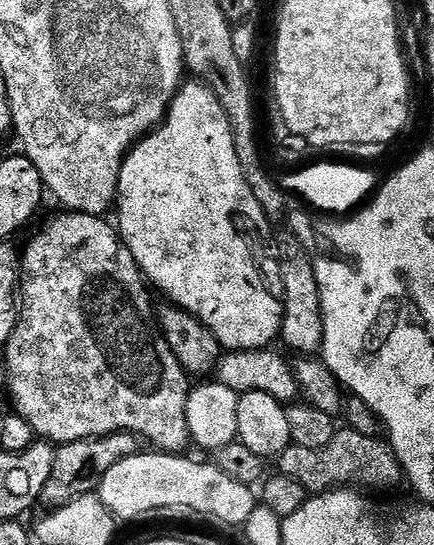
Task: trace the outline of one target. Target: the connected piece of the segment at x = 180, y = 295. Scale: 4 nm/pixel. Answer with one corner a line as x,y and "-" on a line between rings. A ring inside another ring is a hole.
190,82
182,83
181,88
177,91
177,97
173,99
173,105
169,107
169,113
166,114
164,118
164,123
160,126
153,129
152,132
149,133
148,136
141,137
140,140
137,141
136,144
130,148
129,153
125,155
125,161
123,162
123,166
121,167
121,173
119,174
119,186
117,187
117,198
115,201
115,213
117,212
117,220
115,219
116,227
119,229
119,235
122,240
124,240
125,244
129,247
129,252
135,258
135,262
137,263
138,268
141,270
141,275
145,277
146,281
154,289
158,288
159,291
162,292
163,295
166,296
168,303
170,305
181,308
185,312
189,312
196,318
199,322
203,322
203,326
207,326
207,330
211,330
211,334
215,334
215,338
221,343
222,349
231,351
231,352
242,352
243,350
259,350
260,348
269,348
272,345
272,340
276,341
281,334
281,323
283,322
283,318
285,317
285,305
282,303
280,299
277,300
272,296
271,293
268,292
267,289
261,285
263,282
263,272
253,272
253,260
249,260
249,252
245,252
245,244
241,244
241,240
237,240
237,232
233,232
233,224
229,224
229,201
228,196
231,194
235,194
240,190
244,184
247,182
247,169
241,162
240,154
236,150
236,139
233,136
232,128
228,122
228,116
224,112
223,106
220,105
219,98
216,97
215,93
213,93
212,89
206,86
201,82
193,82
197,84
189,84

